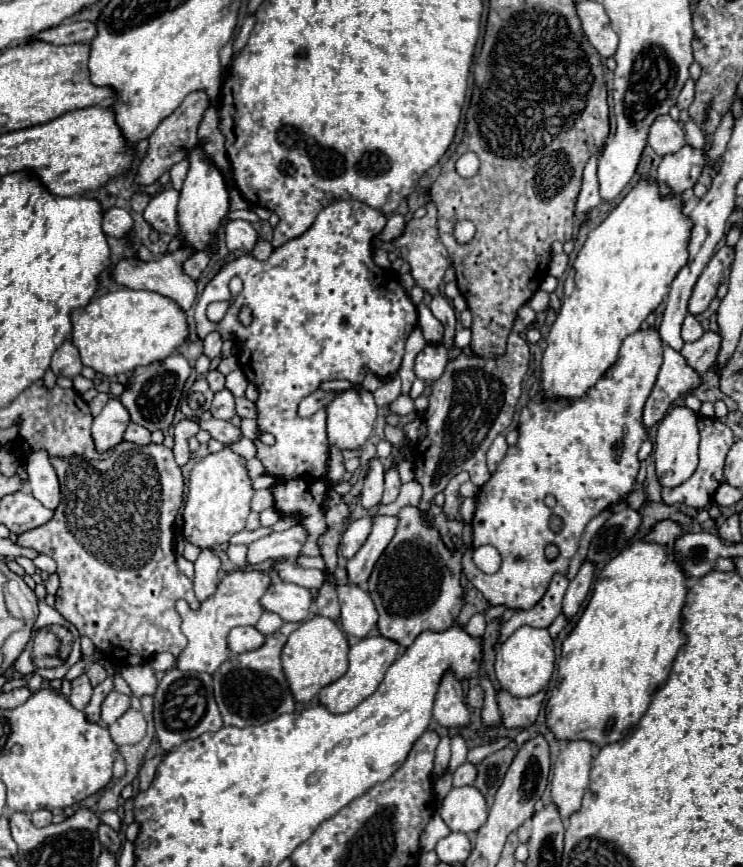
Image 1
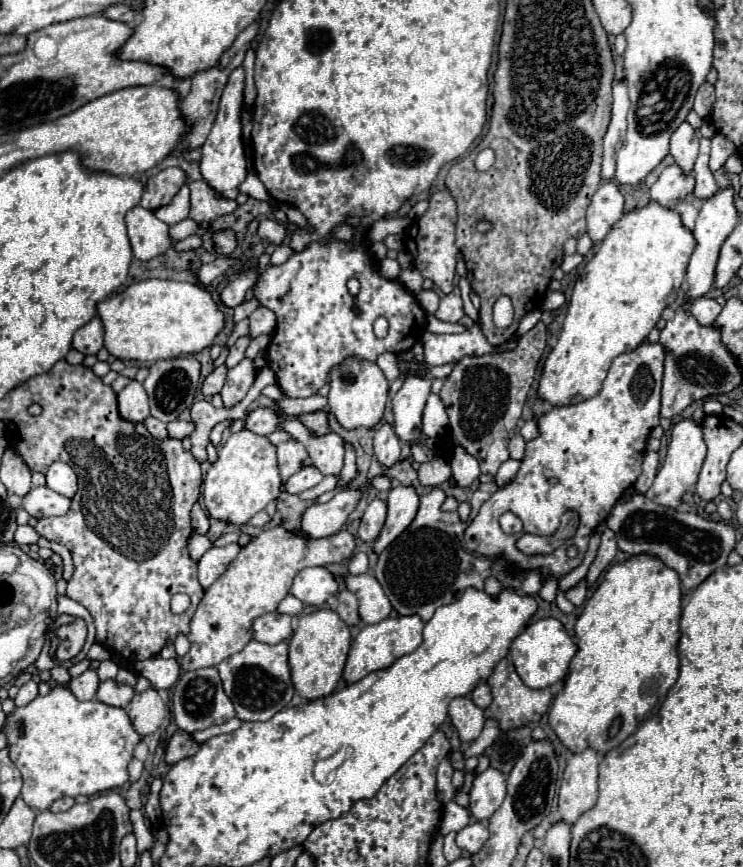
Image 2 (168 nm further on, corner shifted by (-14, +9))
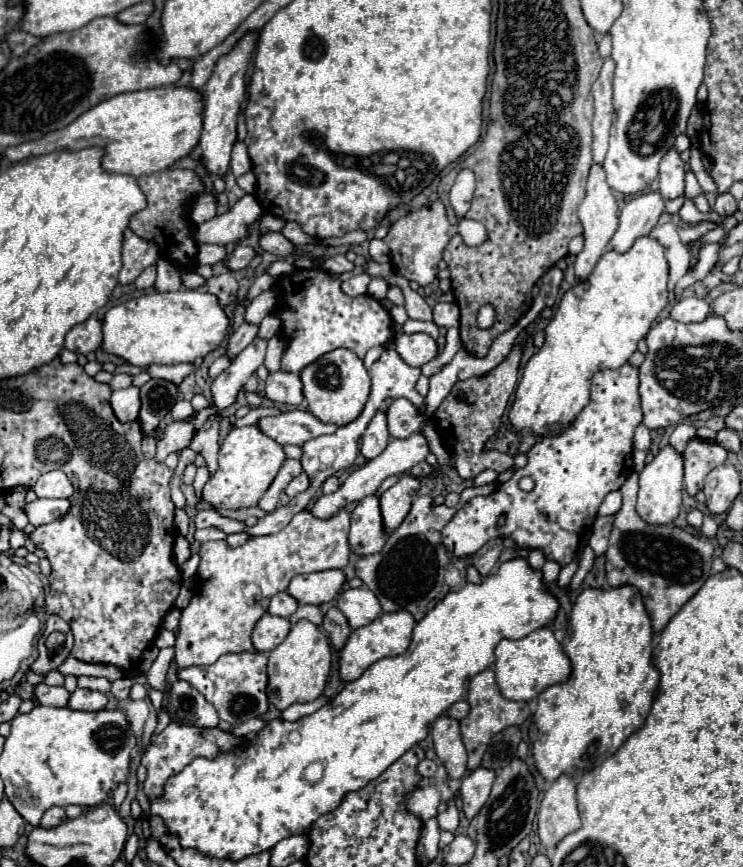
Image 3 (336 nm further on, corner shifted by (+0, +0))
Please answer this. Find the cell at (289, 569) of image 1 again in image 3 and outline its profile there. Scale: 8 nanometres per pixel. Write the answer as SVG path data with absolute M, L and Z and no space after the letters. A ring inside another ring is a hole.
M361 586L361 588L347 588L339 596L335 598L335 606L341 608L341 612L345 614L347 622L349 622L349 626L353 630L373 622L383 612L377 596L365 586ZM339 596L341 596L341 606L339 606Z

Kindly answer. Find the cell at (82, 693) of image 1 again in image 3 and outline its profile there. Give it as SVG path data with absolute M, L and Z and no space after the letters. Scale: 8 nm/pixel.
M45 682L35 686L35 698L43 706L67 706L69 692L63 686L47 686Z

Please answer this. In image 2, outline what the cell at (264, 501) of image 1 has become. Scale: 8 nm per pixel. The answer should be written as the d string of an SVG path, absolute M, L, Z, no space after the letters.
M307 467L307 469L301 469L295 475L291 475L291 479L287 479L287 483L283 483L283 491L297 495L305 489L315 487L317 483L321 483L321 479L323 479L323 475L315 467Z

